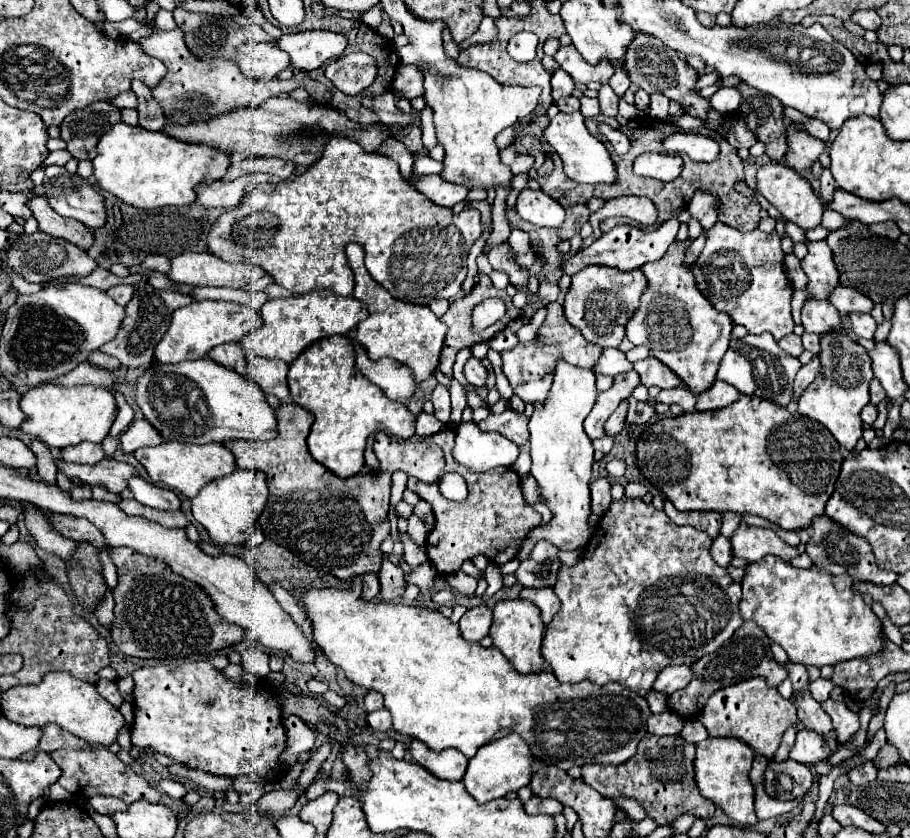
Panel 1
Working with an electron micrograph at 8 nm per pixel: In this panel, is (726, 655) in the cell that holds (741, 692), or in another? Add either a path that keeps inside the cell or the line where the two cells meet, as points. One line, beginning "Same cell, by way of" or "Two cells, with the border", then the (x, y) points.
Two cells, with the border (705, 708), (707, 700), (717, 690), (749, 678), (761, 677), (767, 681), (769, 686), (777, 687)

